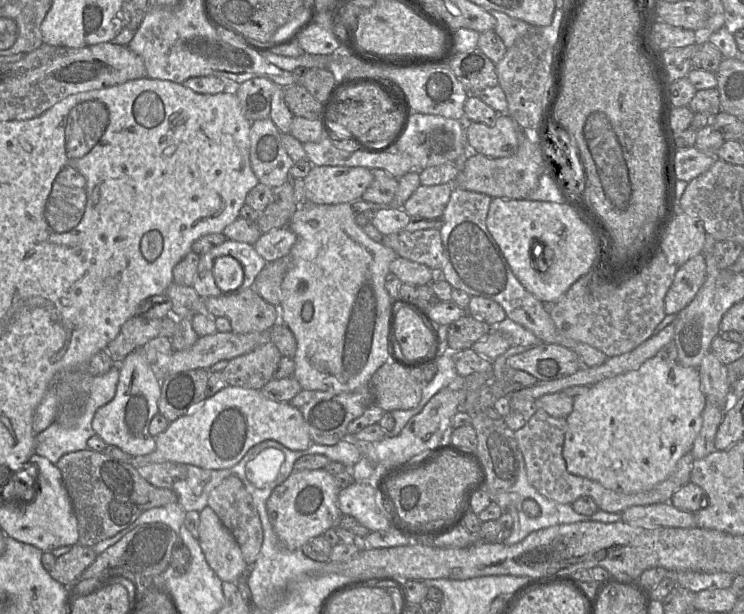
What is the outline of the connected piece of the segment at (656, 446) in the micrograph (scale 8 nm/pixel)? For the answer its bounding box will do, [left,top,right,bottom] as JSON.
[562,355,706,494]

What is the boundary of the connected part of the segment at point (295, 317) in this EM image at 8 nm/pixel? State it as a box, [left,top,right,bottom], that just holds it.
[277,170,421,393]

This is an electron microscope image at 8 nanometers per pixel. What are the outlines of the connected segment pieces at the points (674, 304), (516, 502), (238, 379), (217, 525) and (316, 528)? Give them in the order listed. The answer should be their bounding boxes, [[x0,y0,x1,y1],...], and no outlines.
[[665,254,706,315],[497,448,621,545],[221,342,281,390],[198,506,249,585],[266,469,343,550]]

